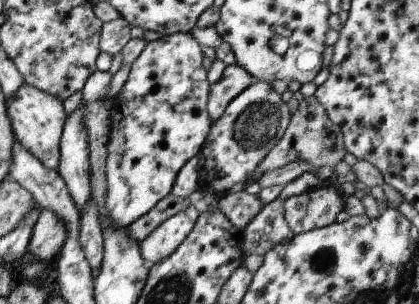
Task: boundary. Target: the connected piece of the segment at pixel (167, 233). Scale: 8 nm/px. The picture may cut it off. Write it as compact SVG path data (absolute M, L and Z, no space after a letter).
M188 206L186 210L174 214L162 222L152 234L146 236L139 246L141 256L147 265L158 264L171 256L192 232L200 216L198 210Z

